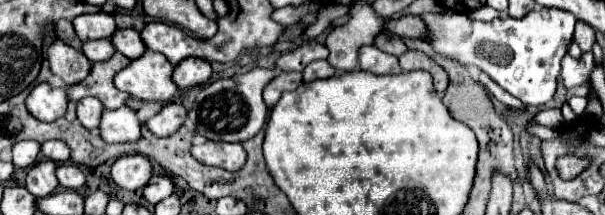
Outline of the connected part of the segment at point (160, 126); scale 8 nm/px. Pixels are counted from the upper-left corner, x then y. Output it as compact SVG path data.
M168 103L162 107L160 113L156 113L152 119L146 121L146 127L158 137L168 137L182 127L182 123L188 117L186 113L188 111L182 103Z

